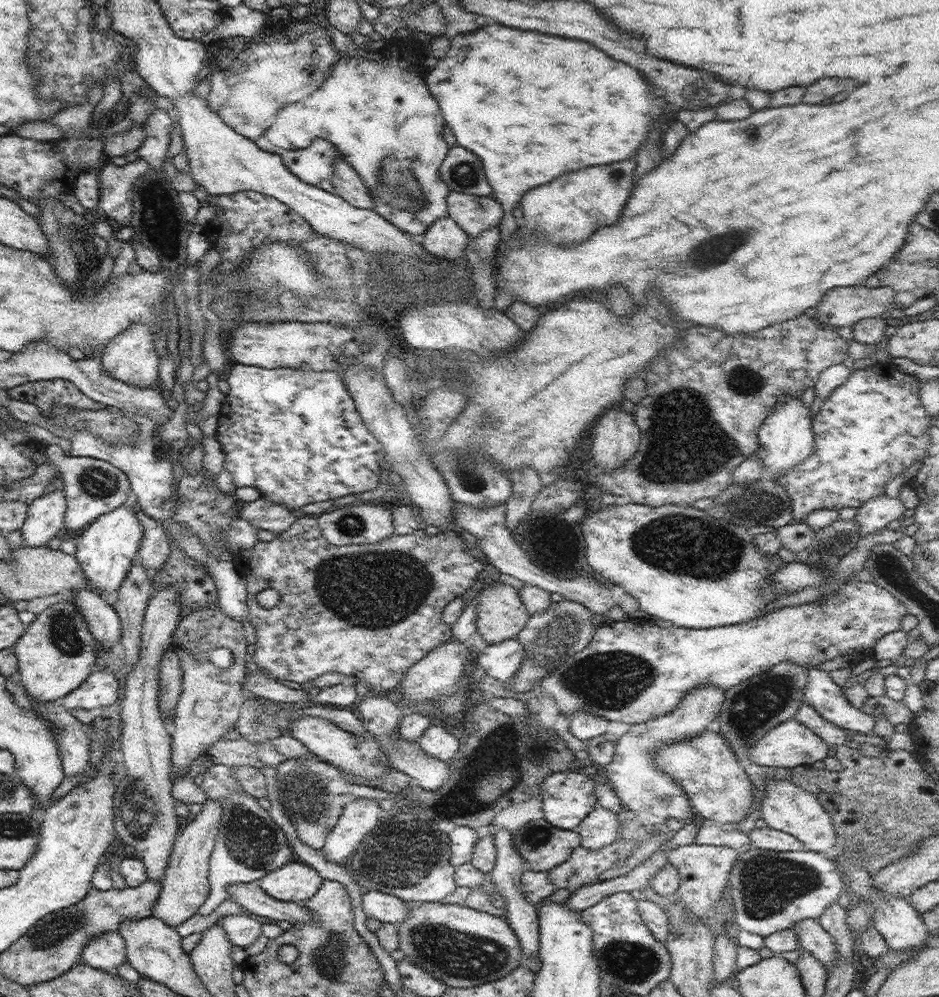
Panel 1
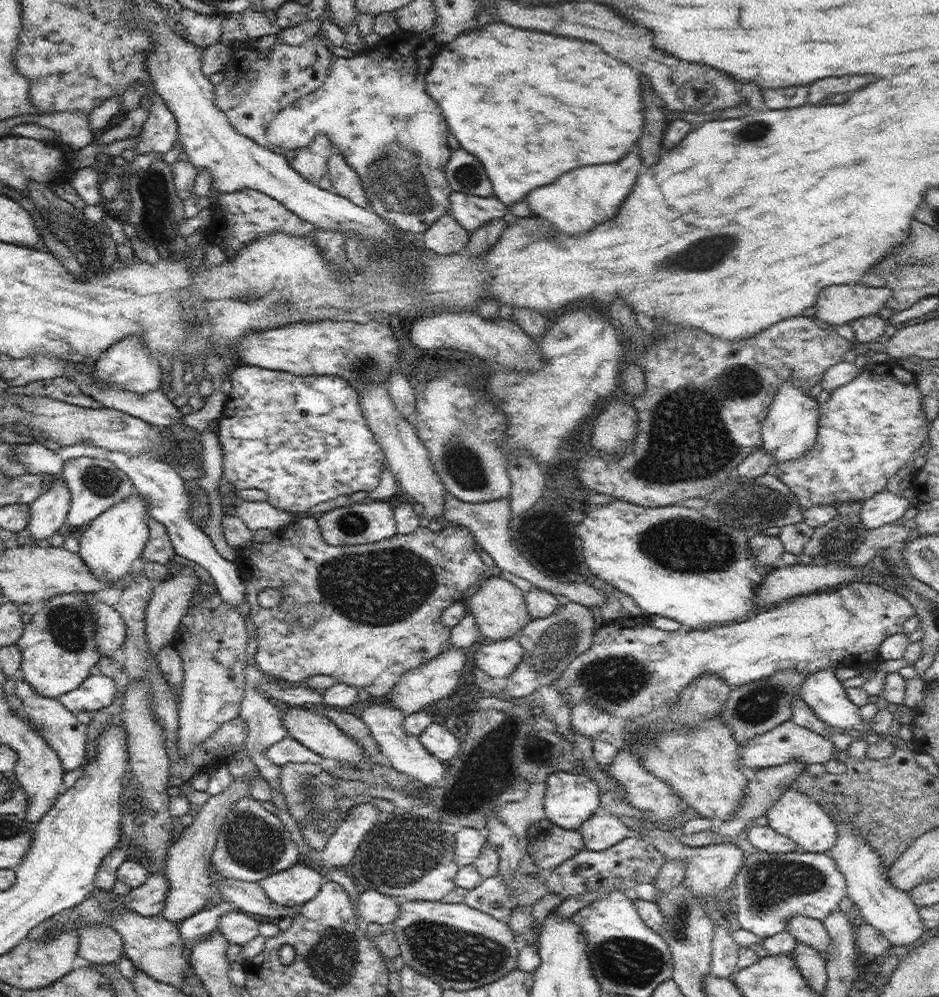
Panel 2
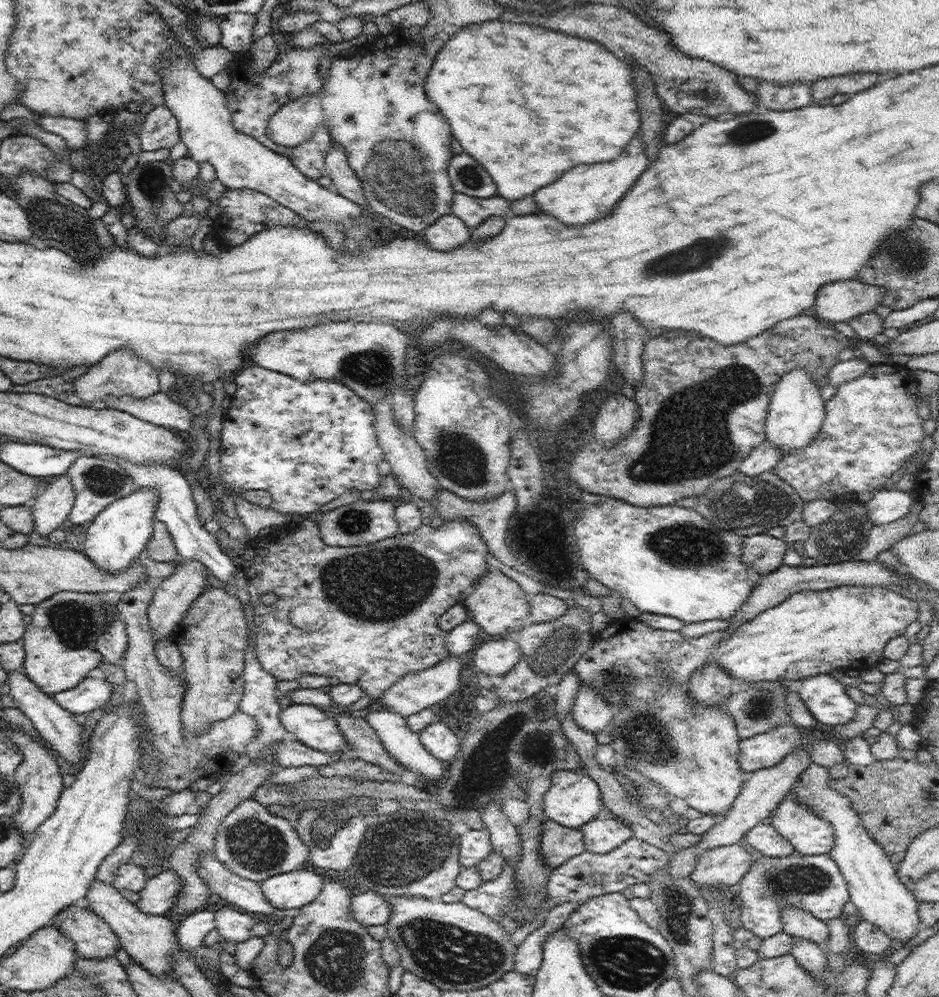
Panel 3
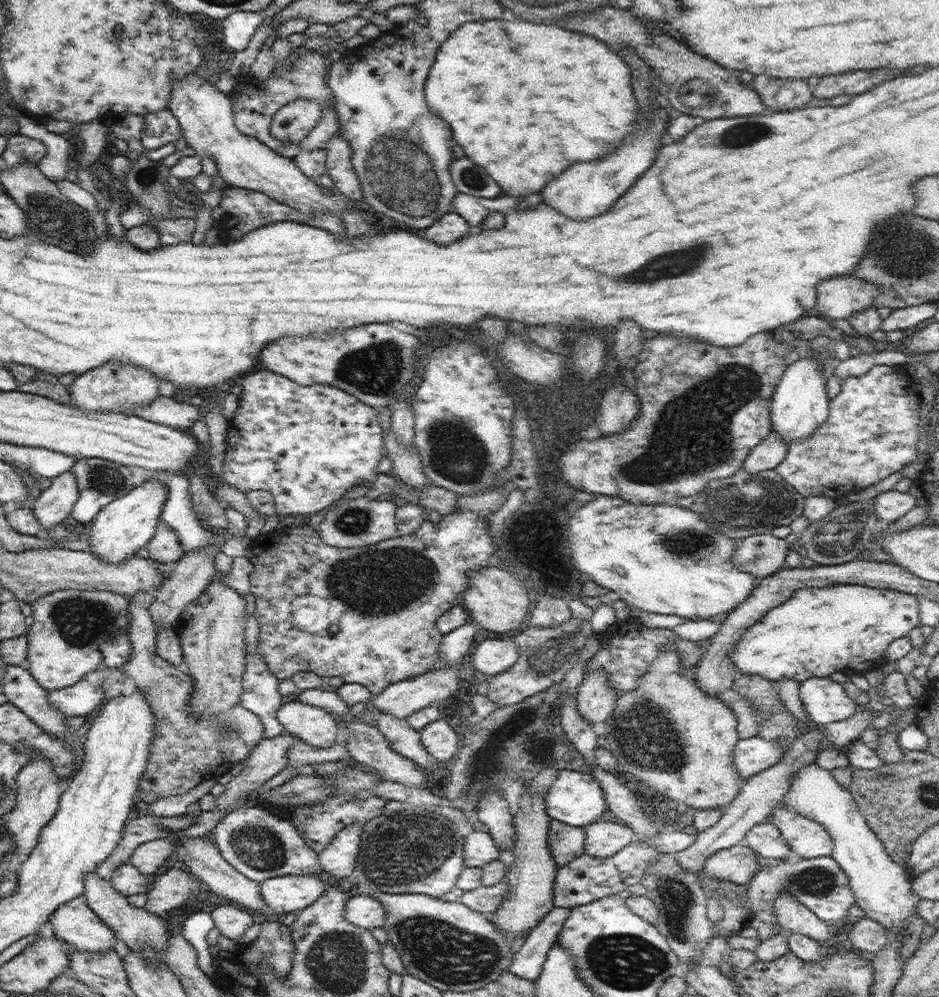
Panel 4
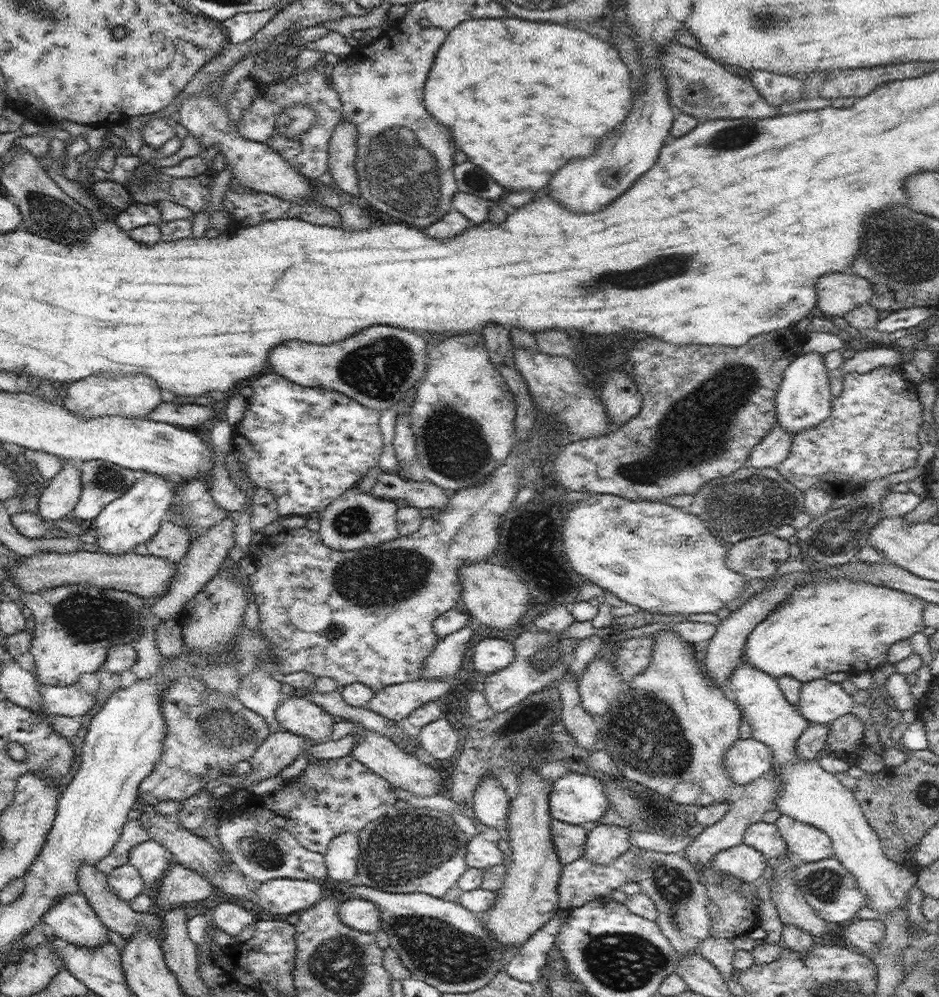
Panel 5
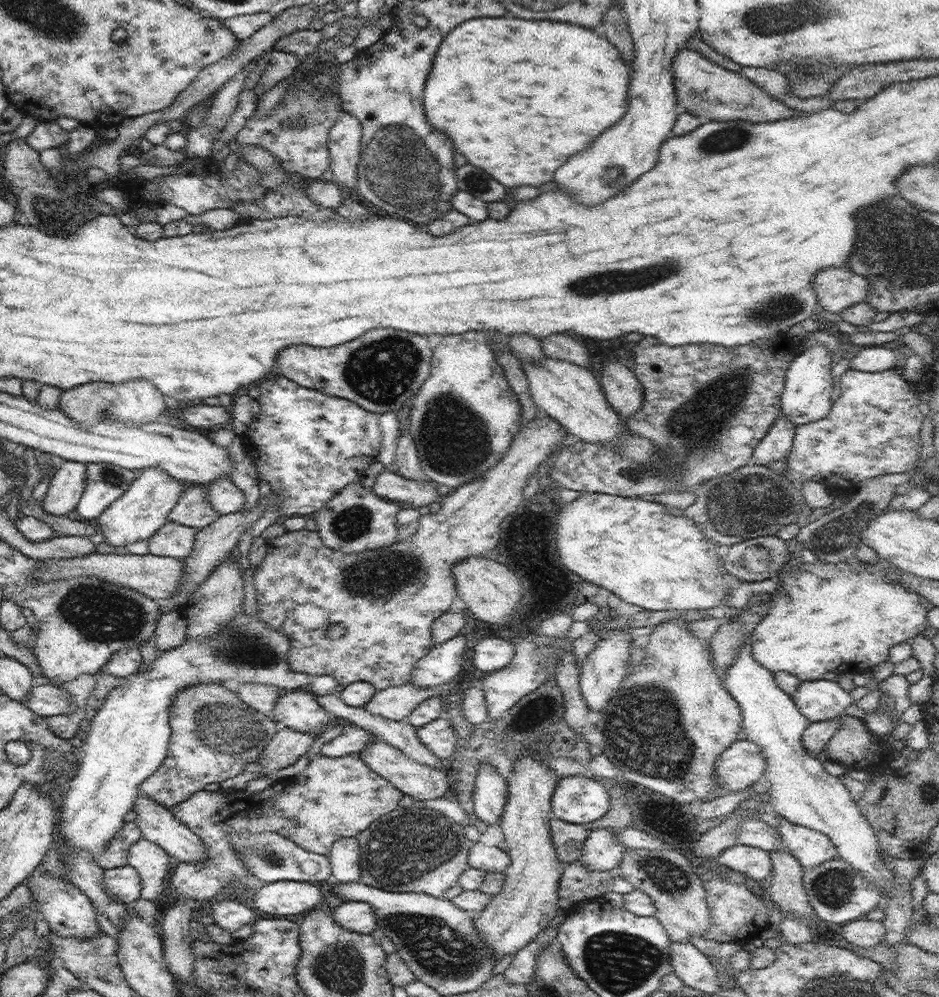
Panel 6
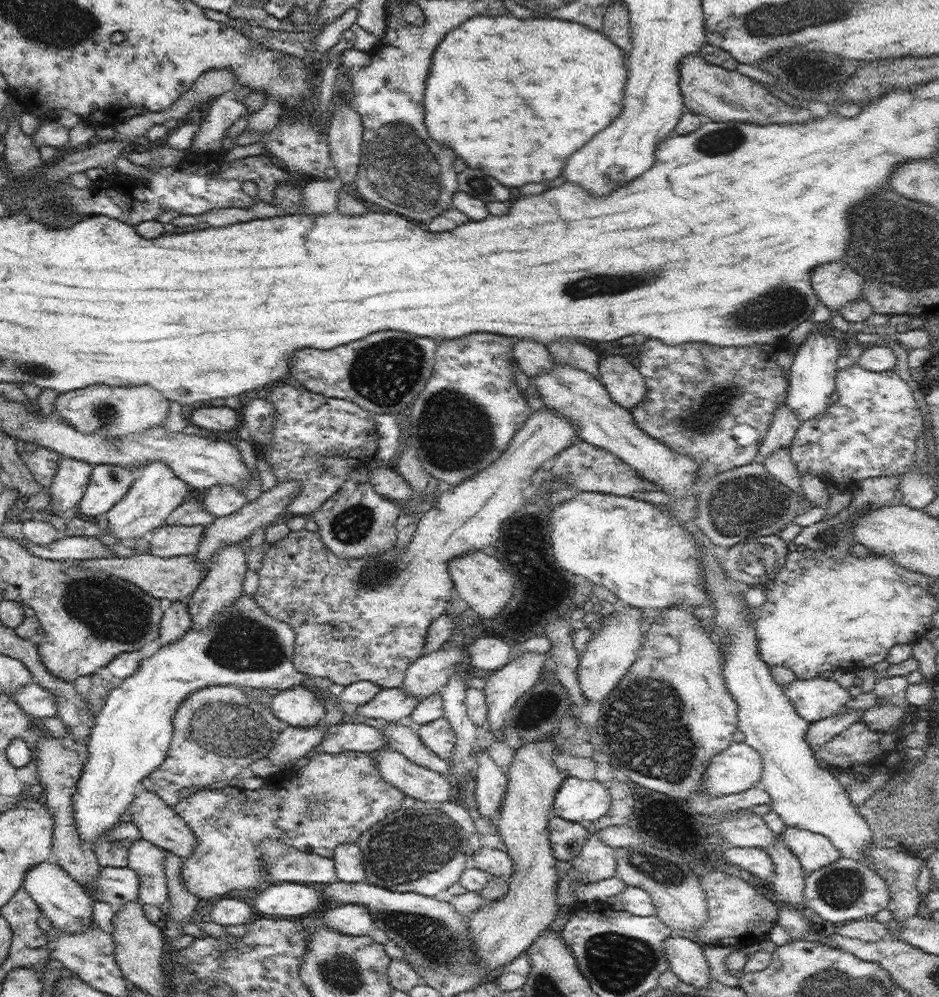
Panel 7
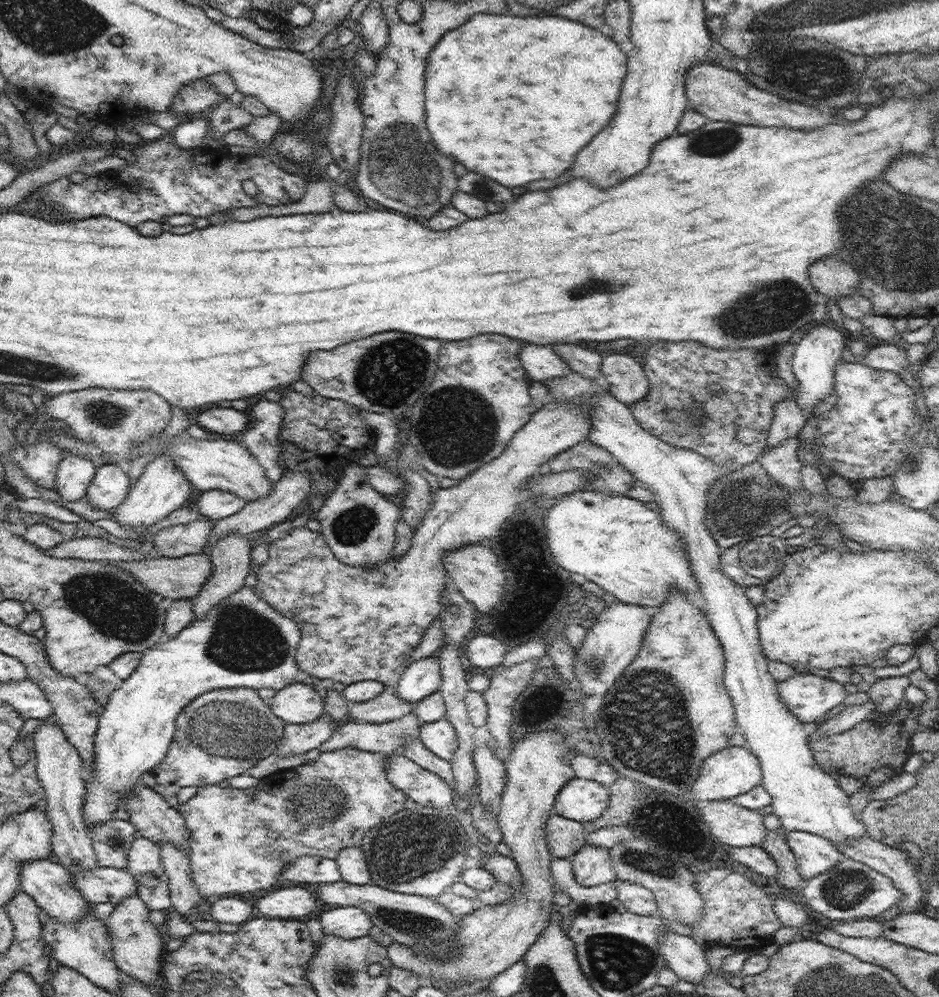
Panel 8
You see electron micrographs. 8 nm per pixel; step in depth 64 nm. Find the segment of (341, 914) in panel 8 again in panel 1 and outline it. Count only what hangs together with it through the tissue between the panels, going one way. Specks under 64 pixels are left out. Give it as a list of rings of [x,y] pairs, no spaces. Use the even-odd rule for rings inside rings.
[[[379,890],[368,891],[361,896],[362,908],[367,918],[376,918],[381,923],[401,923],[411,908],[398,896]]]

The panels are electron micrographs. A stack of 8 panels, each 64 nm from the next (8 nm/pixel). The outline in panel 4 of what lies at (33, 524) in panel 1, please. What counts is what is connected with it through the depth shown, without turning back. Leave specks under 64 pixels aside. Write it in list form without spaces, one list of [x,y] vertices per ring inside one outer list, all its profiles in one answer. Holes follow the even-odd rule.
[[[66,471],[51,479],[48,488],[41,491],[40,496],[33,504],[33,513],[39,520],[39,523],[45,529],[50,529],[69,516],[73,511],[74,503],[79,499],[79,488],[74,471]]]

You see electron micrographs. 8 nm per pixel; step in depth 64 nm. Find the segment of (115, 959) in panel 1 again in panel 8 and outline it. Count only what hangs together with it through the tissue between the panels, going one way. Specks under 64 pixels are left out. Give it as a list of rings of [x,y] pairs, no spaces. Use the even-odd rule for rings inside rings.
[[[48,858],[23,862],[19,873],[20,889],[29,894],[41,910],[45,910],[50,917],[55,918],[56,922],[60,922],[60,924],[64,924],[64,922],[78,924],[91,907],[90,903],[75,887],[71,872],[59,862],[55,863]]]

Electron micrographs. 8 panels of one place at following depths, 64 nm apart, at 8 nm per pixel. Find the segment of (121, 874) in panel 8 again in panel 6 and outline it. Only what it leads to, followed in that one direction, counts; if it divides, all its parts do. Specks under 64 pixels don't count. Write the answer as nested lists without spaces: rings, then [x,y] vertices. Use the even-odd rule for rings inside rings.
[[[129,864],[103,871],[103,883],[114,902],[130,905],[141,897],[139,872]]]

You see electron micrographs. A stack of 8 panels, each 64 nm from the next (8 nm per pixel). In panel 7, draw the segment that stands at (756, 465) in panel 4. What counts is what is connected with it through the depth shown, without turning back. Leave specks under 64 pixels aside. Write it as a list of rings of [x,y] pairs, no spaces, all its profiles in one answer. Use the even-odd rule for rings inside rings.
[[[782,404],[775,410],[774,418],[766,437],[762,440],[759,451],[755,456],[757,463],[776,451],[790,448],[798,427],[803,424],[799,416],[786,404]]]

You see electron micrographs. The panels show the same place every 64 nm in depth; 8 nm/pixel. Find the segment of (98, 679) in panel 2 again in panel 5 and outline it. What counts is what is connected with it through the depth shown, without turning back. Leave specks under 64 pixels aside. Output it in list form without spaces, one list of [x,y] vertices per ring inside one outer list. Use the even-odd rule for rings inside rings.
[[[73,685],[66,687],[40,686],[42,709],[46,715],[82,718],[96,704],[94,694],[78,692]]]

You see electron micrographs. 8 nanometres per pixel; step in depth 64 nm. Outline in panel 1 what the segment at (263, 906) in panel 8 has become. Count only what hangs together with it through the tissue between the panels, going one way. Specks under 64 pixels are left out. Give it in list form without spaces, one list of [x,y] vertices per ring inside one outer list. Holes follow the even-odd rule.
[[[294,860],[269,872],[258,883],[276,900],[305,904],[319,891],[323,878],[312,867]]]

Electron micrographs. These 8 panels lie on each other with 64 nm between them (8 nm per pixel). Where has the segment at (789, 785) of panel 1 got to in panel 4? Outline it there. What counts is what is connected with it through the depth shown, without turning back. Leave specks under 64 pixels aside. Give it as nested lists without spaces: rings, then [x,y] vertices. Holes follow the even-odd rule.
[[[781,805],[773,810],[773,823],[791,846],[793,856],[818,858],[831,856],[833,838],[821,824],[811,818],[804,818]]]

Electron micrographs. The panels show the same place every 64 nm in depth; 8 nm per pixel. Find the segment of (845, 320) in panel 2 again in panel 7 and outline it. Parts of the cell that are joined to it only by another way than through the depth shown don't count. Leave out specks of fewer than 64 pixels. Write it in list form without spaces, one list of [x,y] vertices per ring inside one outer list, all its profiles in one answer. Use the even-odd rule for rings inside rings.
[[[829,262],[812,270],[815,301],[830,311],[840,311],[848,302],[863,298],[864,279],[846,262]]]

